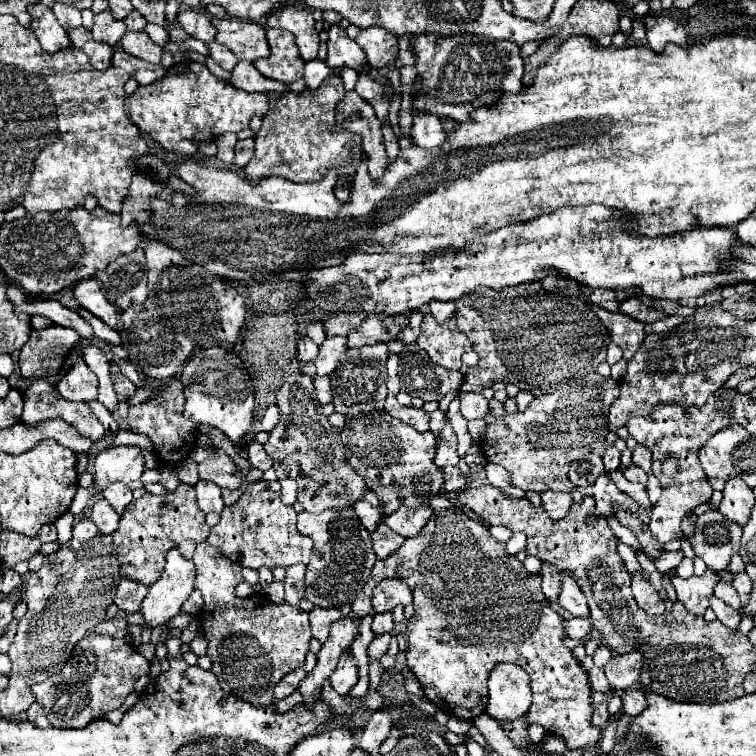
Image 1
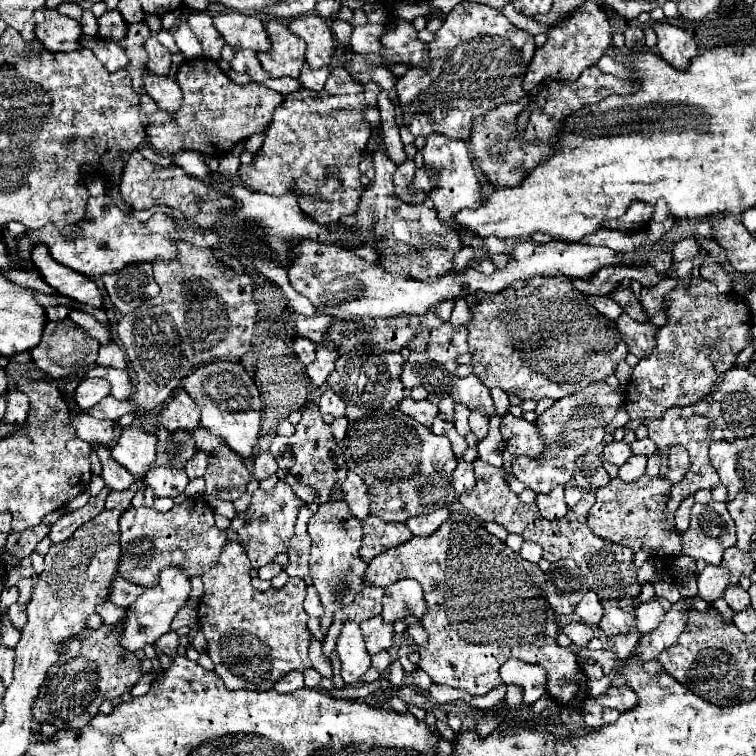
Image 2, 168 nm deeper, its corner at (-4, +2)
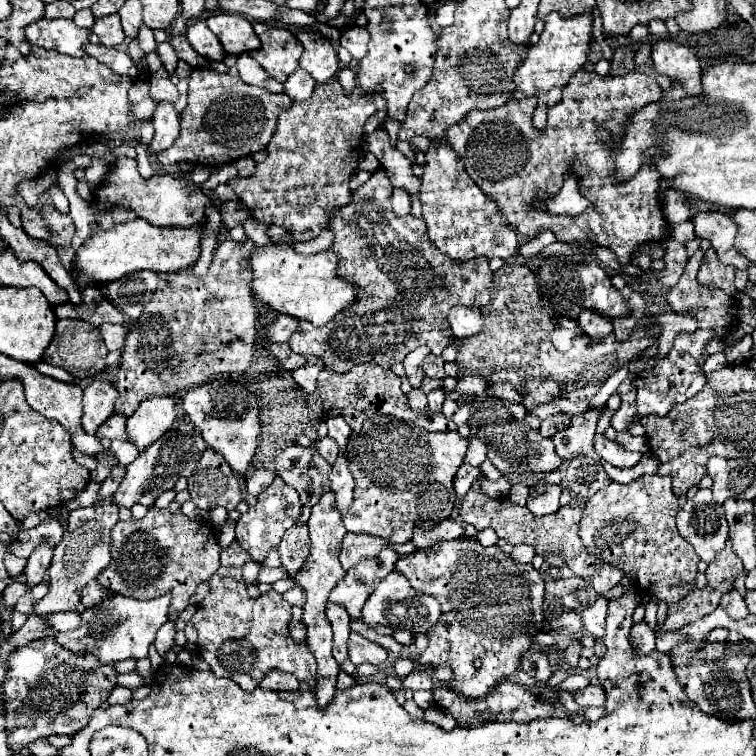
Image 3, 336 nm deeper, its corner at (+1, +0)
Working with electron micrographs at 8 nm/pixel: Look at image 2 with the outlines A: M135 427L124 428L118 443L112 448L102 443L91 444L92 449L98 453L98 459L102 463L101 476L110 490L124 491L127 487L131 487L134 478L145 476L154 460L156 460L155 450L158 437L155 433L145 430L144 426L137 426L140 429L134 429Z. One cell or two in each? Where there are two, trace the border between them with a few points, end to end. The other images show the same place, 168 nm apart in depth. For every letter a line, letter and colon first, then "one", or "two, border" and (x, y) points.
A: two, border (110, 448), (111, 455), (135, 477)

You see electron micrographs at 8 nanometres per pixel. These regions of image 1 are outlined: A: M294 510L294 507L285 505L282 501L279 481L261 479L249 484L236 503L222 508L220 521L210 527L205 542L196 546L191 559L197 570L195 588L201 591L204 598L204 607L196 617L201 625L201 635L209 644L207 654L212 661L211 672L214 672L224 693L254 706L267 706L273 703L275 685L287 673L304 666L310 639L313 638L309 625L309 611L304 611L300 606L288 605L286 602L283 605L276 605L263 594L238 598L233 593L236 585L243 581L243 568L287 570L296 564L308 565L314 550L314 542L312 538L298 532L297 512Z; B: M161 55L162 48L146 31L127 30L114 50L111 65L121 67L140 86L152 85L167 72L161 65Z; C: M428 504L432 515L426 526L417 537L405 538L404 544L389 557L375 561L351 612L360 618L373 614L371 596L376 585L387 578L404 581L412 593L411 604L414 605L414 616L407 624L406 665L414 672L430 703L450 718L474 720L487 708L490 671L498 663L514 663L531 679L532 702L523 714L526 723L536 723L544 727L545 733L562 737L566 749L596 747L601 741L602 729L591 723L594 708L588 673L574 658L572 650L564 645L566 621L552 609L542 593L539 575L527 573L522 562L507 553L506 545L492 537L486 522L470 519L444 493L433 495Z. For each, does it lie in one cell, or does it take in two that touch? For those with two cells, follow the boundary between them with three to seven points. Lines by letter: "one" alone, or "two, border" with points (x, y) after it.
A: two, border (205, 542), (216, 547), (242, 568)
B: two, border (119, 47), (143, 60), (160, 64)
C: one

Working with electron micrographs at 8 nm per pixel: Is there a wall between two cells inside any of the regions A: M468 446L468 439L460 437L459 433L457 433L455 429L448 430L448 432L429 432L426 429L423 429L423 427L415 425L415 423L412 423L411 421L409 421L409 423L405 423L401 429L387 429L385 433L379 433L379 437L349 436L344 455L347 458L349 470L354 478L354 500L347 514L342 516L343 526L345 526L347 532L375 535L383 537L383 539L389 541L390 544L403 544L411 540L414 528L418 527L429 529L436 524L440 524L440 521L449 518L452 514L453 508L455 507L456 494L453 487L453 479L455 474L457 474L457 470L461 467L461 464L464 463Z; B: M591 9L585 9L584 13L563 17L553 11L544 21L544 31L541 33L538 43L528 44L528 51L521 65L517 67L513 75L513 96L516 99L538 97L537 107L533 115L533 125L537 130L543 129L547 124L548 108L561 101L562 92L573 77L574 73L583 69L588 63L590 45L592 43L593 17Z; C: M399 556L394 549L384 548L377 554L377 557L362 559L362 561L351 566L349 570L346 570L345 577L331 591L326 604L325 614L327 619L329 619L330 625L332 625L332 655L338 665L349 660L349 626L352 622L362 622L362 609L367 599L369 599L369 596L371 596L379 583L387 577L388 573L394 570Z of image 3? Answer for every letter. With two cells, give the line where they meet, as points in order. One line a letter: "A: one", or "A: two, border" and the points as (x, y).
A: one
B: one
C: two, border (328, 602), (342, 604), (351, 622)

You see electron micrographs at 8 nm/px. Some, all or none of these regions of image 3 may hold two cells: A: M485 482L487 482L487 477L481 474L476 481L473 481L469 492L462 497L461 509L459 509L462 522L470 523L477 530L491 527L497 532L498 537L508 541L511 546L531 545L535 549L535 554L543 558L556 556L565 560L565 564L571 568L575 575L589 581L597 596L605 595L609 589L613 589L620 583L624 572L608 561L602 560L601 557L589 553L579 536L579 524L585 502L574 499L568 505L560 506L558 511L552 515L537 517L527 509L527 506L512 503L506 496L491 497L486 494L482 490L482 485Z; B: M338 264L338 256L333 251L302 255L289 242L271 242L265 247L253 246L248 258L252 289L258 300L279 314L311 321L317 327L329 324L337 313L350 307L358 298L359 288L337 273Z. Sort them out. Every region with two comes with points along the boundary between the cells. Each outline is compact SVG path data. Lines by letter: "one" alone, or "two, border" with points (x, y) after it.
A: one
B: one

